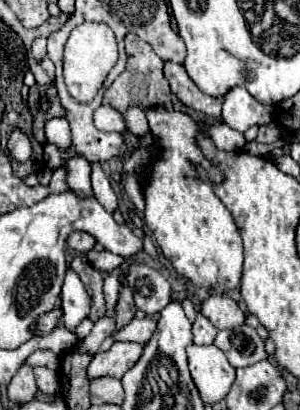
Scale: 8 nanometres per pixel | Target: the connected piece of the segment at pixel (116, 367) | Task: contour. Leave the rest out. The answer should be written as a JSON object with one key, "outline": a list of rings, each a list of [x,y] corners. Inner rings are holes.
{"outline":[[[115,341],[109,351],[97,353],[93,357],[93,361],[87,367],[87,379],[91,381],[91,379],[103,377],[103,375],[121,379],[125,375],[125,371],[137,363],[141,351],[143,351],[143,345],[139,345],[139,343]]]}

